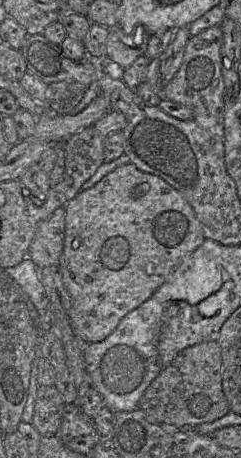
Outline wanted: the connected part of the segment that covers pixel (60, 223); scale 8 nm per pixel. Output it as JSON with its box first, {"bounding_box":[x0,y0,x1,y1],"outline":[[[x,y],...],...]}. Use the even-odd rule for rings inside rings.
{"bounding_box":[28,207,65,270],"outline":[[[64,207],[56,209],[39,225],[28,255],[39,270],[59,268],[64,250],[65,227]]]}

